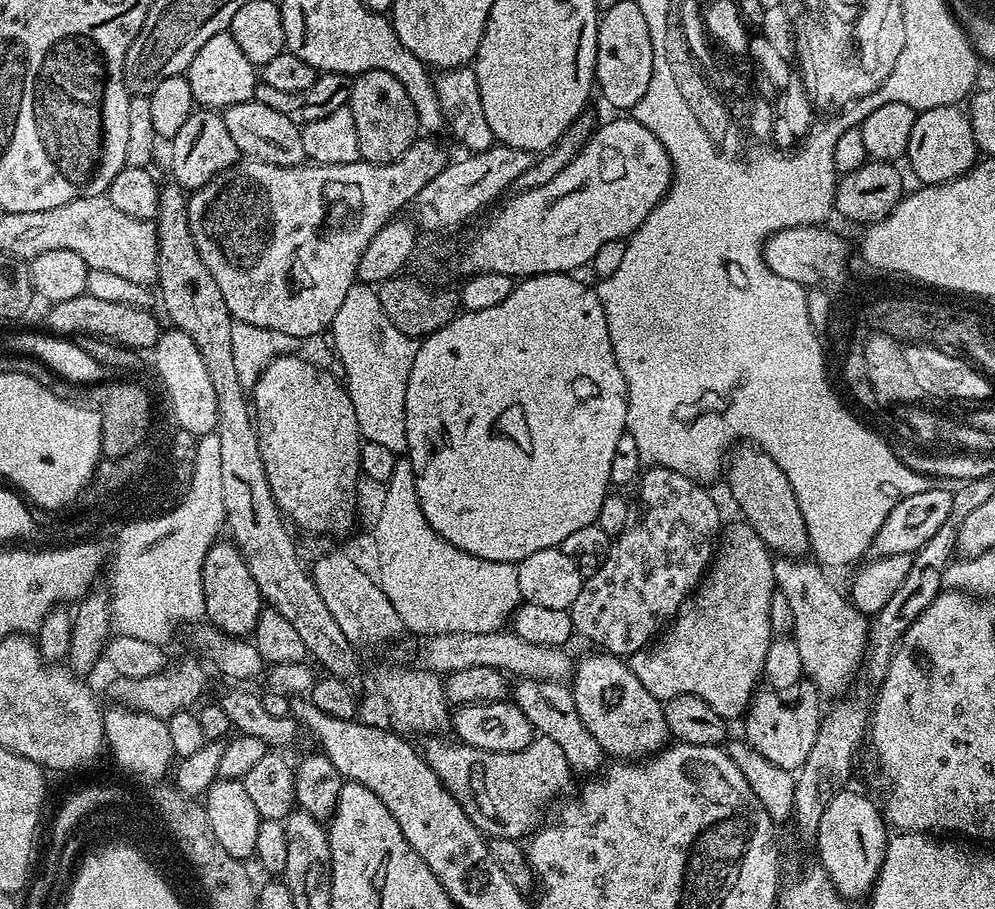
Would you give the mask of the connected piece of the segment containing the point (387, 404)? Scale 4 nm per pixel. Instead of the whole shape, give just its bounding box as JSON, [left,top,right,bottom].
[332,282,417,456]

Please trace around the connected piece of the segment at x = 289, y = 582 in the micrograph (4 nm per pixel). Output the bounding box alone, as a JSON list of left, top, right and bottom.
[154,182,364,694]

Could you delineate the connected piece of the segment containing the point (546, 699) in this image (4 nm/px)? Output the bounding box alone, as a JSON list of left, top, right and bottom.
[514,679,606,773]

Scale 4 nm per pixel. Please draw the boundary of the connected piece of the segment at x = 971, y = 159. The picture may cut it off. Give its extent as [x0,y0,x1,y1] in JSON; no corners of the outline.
[906,106,978,185]

